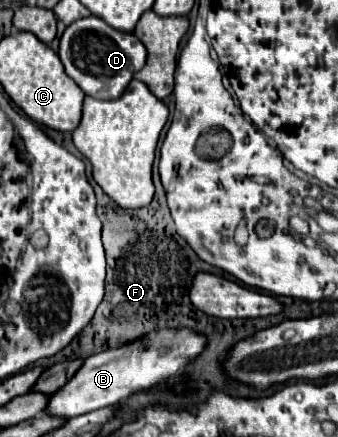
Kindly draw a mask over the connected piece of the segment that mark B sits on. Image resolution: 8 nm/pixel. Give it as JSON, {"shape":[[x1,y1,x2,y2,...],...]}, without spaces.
{"shape":[[183,328,183,330,159,330,151,332,145,338,139,338,131,344,121,348,105,350,95,356,83,360,81,368,69,378,65,386,53,392,47,400,45,414,59,420,71,420,75,416,113,406,119,400,125,400,129,394,137,390,145,390,153,384,165,382,167,378,175,376,189,360,193,360,205,348,205,336]]}

